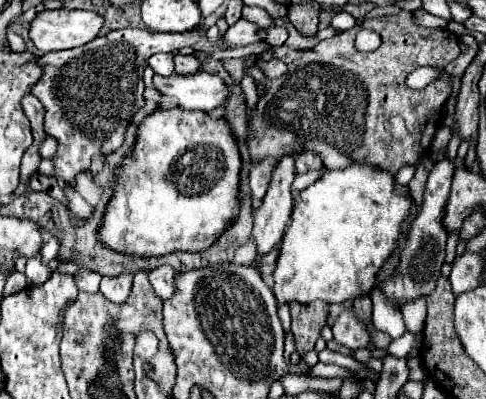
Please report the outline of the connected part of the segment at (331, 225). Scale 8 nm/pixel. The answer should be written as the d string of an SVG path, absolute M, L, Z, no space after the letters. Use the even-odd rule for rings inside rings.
M351 164L349 168L345 170L325 170L323 176L311 184L309 188L305 188L301 192L301 198L299 198L299 204L293 208L293 214L291 214L291 224L281 240L281 254L279 254L279 260L277 260L277 268L273 272L273 294L277 298L277 304L289 304L289 302L299 302L299 304L307 304L307 302L315 302L315 300L323 300L327 304L341 304L341 302L347 302L347 300L355 300L359 296L367 296L375 286L377 286L377 274L381 270L381 266L391 258L391 254L395 252L397 248L397 240L403 232L403 224L407 220L407 216L411 214L411 208L413 208L413 200L409 196L403 196L403 194L395 194L395 182L393 182L393 176L389 172L383 172L375 166L369 166L369 164Z

